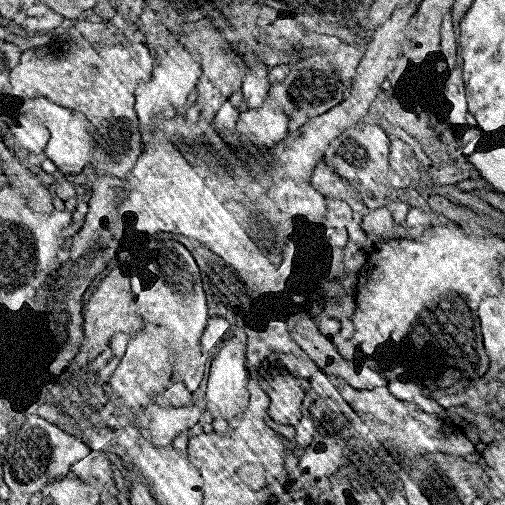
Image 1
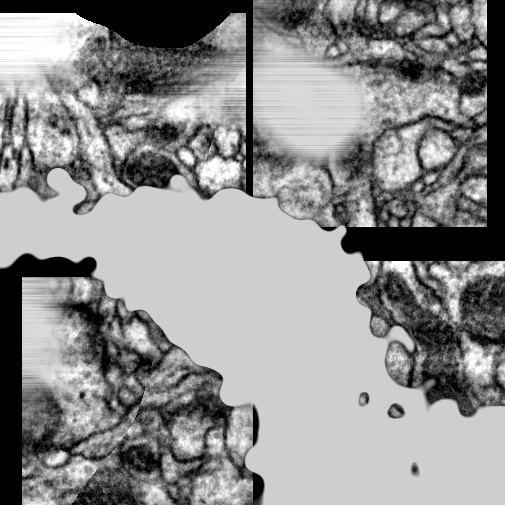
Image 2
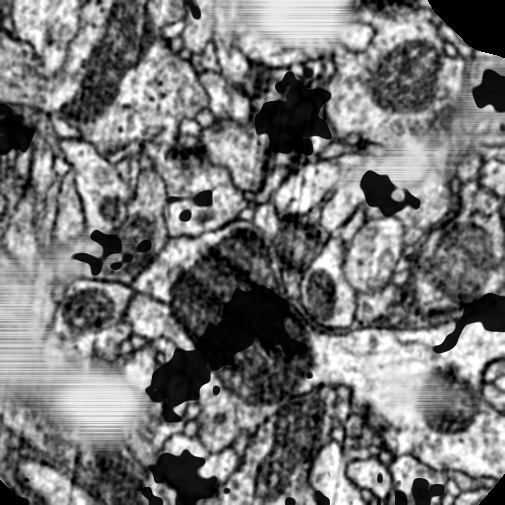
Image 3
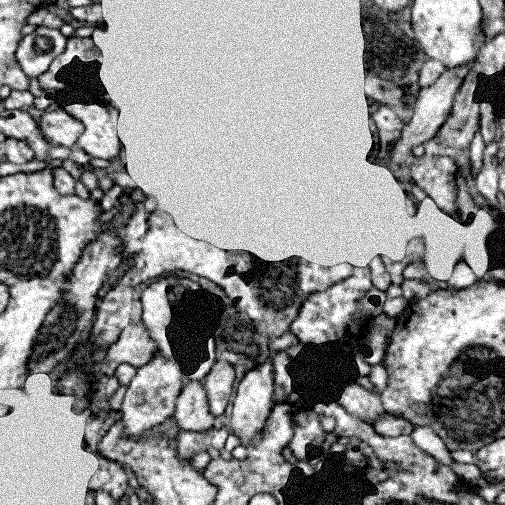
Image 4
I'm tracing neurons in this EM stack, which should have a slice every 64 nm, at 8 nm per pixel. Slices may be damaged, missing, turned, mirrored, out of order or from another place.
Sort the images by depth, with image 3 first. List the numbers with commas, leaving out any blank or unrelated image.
3, 4, 1, 2

